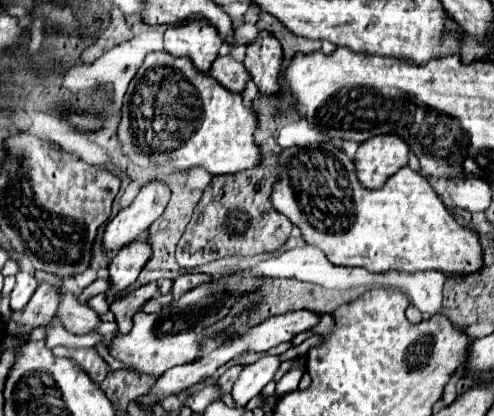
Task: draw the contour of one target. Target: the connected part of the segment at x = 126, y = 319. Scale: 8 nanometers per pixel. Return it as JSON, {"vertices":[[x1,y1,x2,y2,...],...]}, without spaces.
{"vertices":[[151,282,151,284,145,284,141,286,139,290,135,292,129,292,121,298,117,298,113,304,111,304,111,312,117,316,117,324,119,324,119,332,125,334,131,330,133,326,133,316,139,308,145,306,147,300,151,300,153,296,159,294,159,286,157,282]]}

